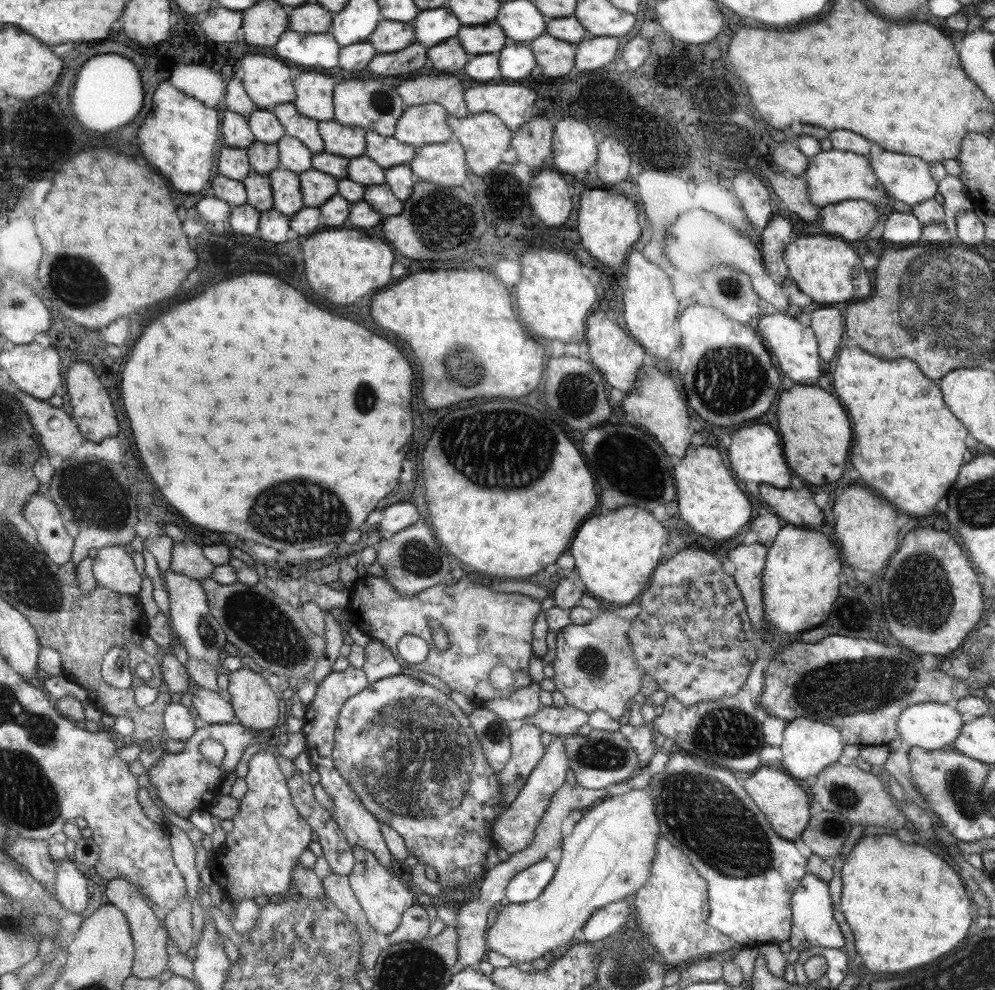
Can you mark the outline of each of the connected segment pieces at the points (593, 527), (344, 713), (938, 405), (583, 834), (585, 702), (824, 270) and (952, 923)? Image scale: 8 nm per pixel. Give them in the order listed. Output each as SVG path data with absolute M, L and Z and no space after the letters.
M620 508L618 512L610 512L606 516L596 516L586 520L582 524L582 532L574 538L574 544L570 545L570 554L575 560L575 568L582 579L588 594L600 602L630 605L638 594L643 594L652 572L656 570L662 554L662 546L668 540L666 528L654 520L654 516L642 508Z
M405 672L404 674L398 674L398 676L390 676L369 683L365 689L348 698L340 711L334 742L332 758L336 770L348 781L350 788L358 795L358 799L362 801L368 811L381 823L388 824L402 836L407 850L416 855L419 862L436 868L438 882L443 892L462 893L476 889L482 880L482 876L485 876L484 872L488 871L487 851L494 846L492 828L494 828L496 819L502 814L500 812L500 809L502 809L502 804L500 804L500 801L502 801L502 784L498 780L497 772L489 764L488 758L484 758L485 748L482 748L480 738L474 733L469 722L469 716L464 714L460 707L448 698L448 695L444 696L434 686L418 680L413 673Z
M844 348L840 354L838 354L838 364L836 364L836 370L834 370L834 376L832 376L832 386L836 386L836 396L842 396L842 402L846 404L846 408L850 408L850 416L854 416L854 454L852 456L852 462L854 462L854 468L860 472L862 480L868 482L872 488L876 488L878 492L882 492L882 496L886 500L890 500L894 506L898 506L902 512L906 514L914 514L914 516L928 516L934 512L936 504L940 498L944 498L950 490L950 486L956 482L958 474L960 474L960 466L964 464L964 452L966 452L966 436L968 436L968 429L958 417L952 416L952 412L946 408L944 400L942 400L942 392L940 388L928 380L926 376L922 376L922 372L918 370L918 366L912 362L912 360L900 360L895 361L880 360L876 356L870 356L866 352L862 352L860 348Z
M647 788L631 789L624 794L610 796L591 811L585 812L575 824L572 833L563 838L560 864L542 894L536 900L522 904L504 903L504 909L498 913L496 922L486 933L488 950L498 952L519 964L531 963L558 946L570 944L574 932L586 926L586 921L594 911L610 903L630 900L631 896L650 879L652 862L658 852L654 850L658 834L660 828L654 816L654 798L650 796Z
M613 612L597 613L589 624L570 624L557 631L556 659L552 663L555 690L566 697L568 705L584 712L604 710L618 719L632 696L638 694L644 668L638 664L629 640L632 621L619 618Z
M808 236L798 238L786 246L785 262L790 271L790 279L797 284L798 288L810 296L818 306L830 306L836 302L862 301L862 298L870 296L872 292L872 282L868 272L860 264L860 256L848 246L834 236L824 238L824 236Z
M896 835L861 837L846 858L841 878L839 910L852 928L856 950L862 956L864 966L874 974L898 974L928 964L954 950L970 930L972 904L958 874L930 850L908 842L902 844Z

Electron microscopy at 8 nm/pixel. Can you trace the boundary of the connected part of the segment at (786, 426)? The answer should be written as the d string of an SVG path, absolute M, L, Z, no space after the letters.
M794 386L778 398L780 432L786 436L790 468L816 486L834 482L842 476L852 442L852 426L842 404L822 388Z

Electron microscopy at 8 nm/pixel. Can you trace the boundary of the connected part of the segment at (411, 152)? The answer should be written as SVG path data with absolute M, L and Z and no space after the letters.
M366 131L366 140L368 140L368 147L366 148L365 155L377 161L383 169L398 167L400 164L409 164L416 158L417 148L413 145L402 144L401 141L393 137L384 137L373 131Z

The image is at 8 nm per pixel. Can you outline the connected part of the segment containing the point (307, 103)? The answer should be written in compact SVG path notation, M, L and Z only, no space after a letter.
M302 72L298 75L294 88L297 112L304 117L318 121L332 121L334 118L334 78L316 72Z

